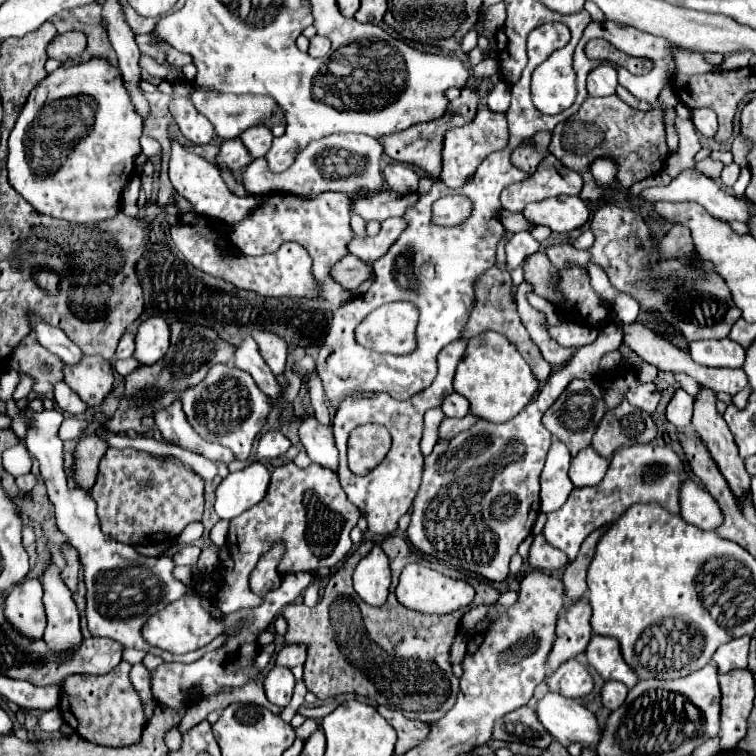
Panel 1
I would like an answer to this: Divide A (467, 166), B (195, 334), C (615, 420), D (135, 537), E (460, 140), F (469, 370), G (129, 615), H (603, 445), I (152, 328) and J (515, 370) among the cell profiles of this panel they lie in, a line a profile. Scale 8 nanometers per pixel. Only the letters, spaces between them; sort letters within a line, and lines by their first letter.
A E
B
C H
D
F J
G
I

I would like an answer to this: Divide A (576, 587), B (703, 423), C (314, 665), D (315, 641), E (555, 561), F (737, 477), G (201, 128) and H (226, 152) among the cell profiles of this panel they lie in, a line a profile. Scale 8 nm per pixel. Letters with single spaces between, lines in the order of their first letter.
A
B F
C D
E
G
H

